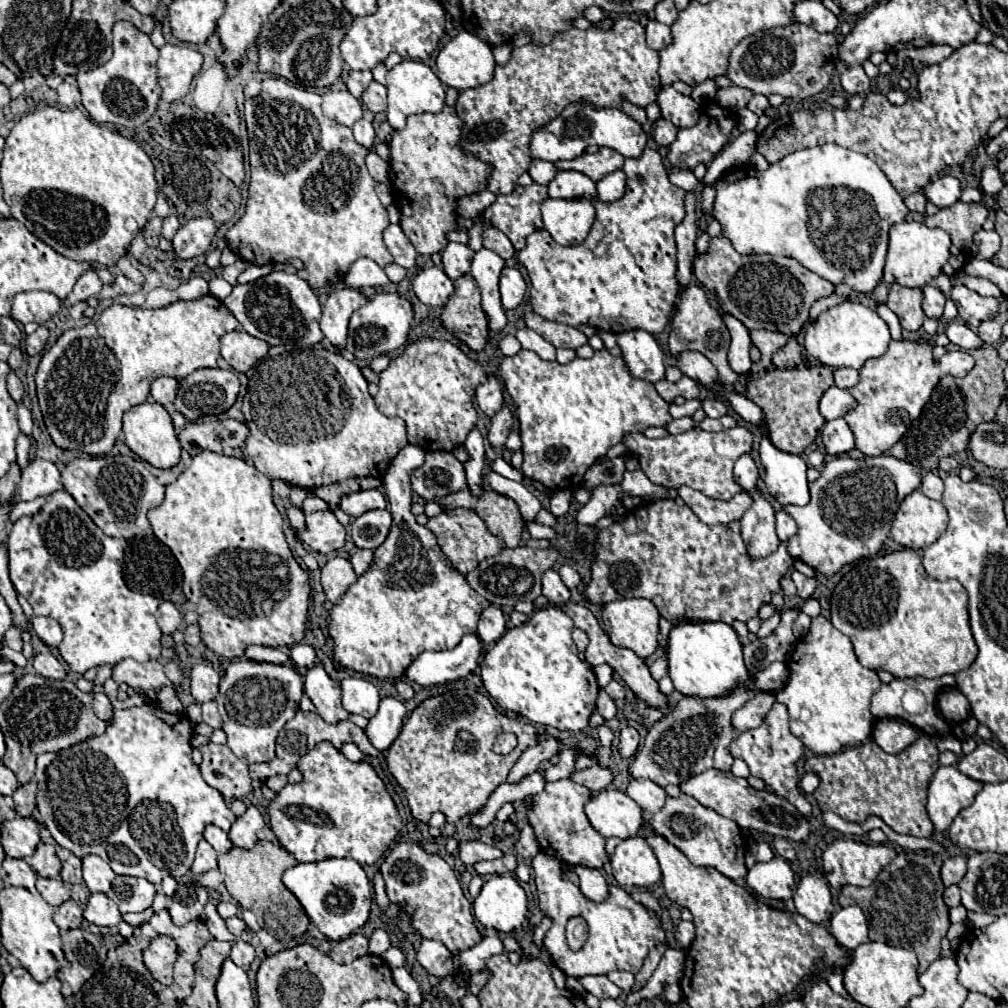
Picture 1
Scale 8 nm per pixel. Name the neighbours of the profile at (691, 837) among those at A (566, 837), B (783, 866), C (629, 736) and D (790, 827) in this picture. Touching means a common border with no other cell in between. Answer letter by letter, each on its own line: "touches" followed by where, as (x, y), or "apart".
A: apart
B: touches (747, 872)
C: apart
D: touches (715, 810)

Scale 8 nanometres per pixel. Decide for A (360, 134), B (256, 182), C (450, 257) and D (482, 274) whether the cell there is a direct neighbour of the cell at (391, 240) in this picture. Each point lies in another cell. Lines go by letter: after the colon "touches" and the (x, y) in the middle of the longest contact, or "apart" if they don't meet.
A: apart
B: touches (386, 246)
C: apart
D: apart

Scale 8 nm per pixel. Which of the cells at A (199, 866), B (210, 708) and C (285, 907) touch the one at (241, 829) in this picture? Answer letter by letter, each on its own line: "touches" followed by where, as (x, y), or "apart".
A: apart
B: apart
C: touches (245, 849)

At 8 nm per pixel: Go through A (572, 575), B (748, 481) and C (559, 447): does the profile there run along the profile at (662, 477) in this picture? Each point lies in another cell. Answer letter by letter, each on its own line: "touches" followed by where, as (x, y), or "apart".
A: apart
B: touches (733, 470)
C: touches (631, 433)

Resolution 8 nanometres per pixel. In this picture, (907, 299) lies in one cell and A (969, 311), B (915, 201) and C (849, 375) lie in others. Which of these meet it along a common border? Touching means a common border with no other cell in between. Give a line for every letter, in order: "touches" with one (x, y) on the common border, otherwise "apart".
A: apart
B: apart
C: apart

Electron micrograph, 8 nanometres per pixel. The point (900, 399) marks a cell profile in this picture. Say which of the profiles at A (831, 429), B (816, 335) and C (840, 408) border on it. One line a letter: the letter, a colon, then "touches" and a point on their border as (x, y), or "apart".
A: touches (851, 430)
B: touches (876, 357)
C: touches (856, 401)

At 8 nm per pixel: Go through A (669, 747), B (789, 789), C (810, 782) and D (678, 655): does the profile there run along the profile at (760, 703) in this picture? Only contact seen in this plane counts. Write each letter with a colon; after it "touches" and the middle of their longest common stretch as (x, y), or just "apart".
A: touches (736, 710)
B: touches (760, 724)
C: apart
D: touches (764, 691)

